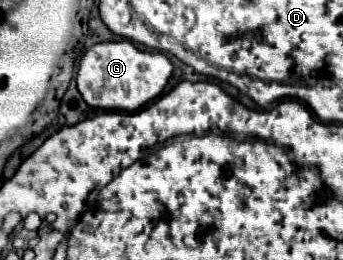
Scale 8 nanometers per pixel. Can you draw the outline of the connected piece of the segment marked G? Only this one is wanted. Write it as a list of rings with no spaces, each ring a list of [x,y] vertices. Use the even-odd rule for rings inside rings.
[[[124,39],[92,45],[80,59],[76,87],[90,107],[136,111],[162,93],[170,75],[172,63],[164,53],[140,51],[134,43]]]

